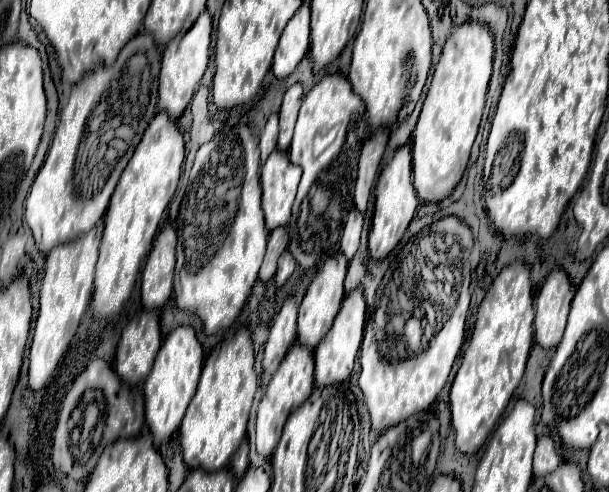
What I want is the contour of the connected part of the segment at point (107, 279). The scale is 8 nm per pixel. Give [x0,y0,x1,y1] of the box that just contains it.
[92,111,183,319]

